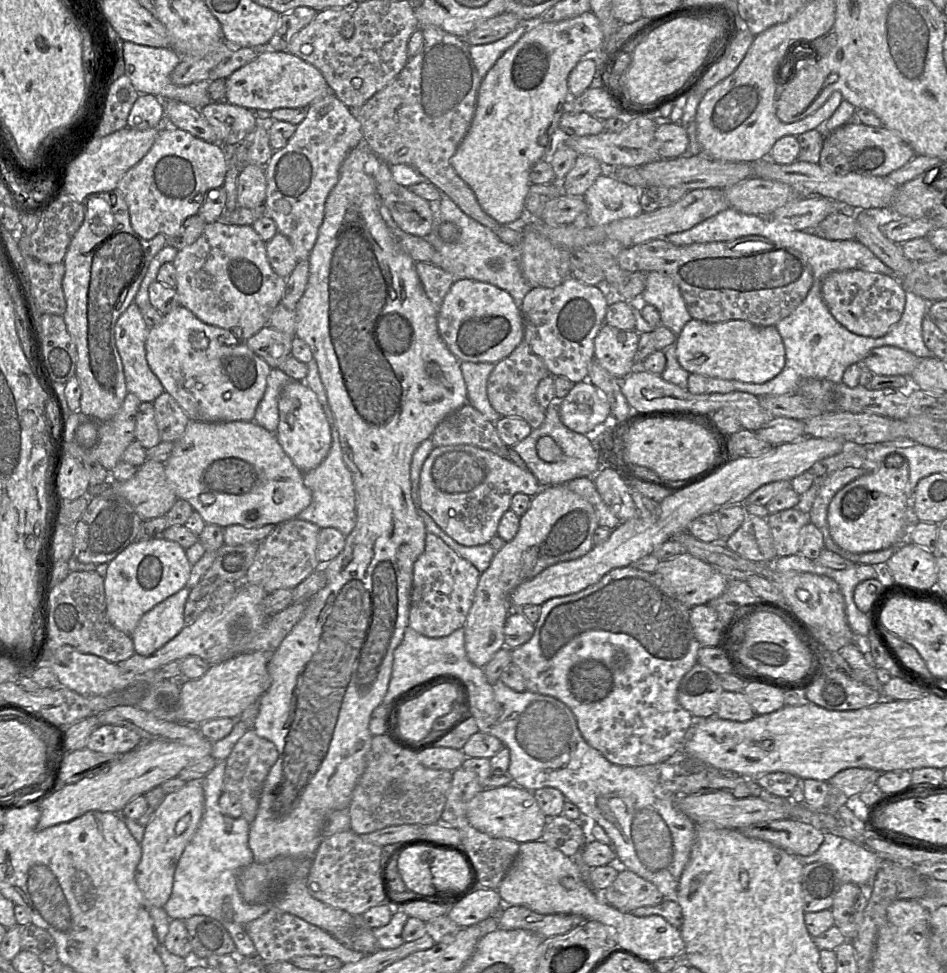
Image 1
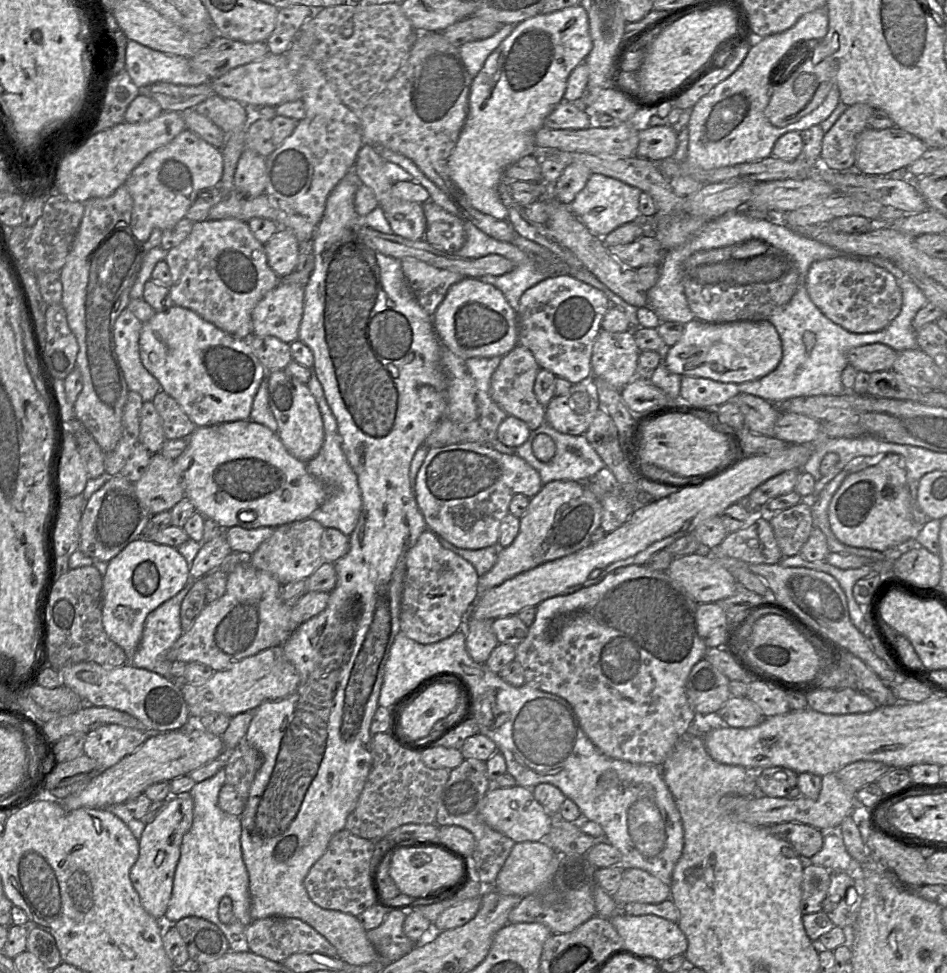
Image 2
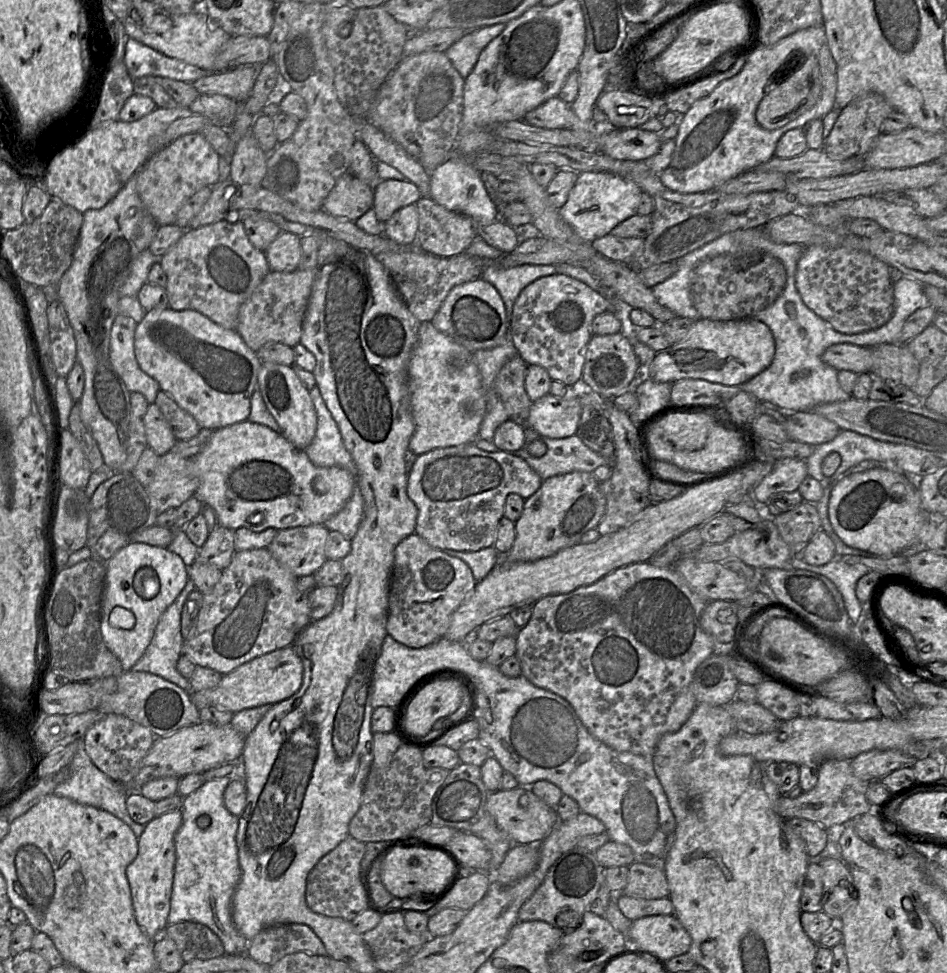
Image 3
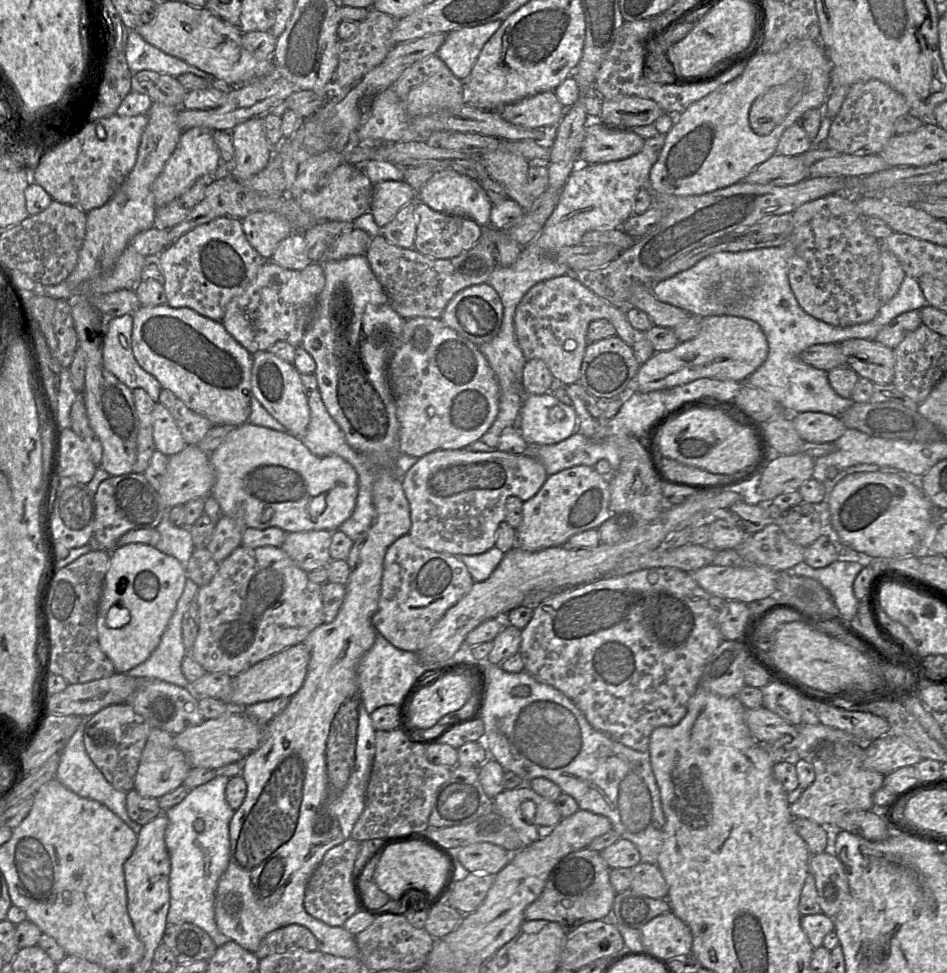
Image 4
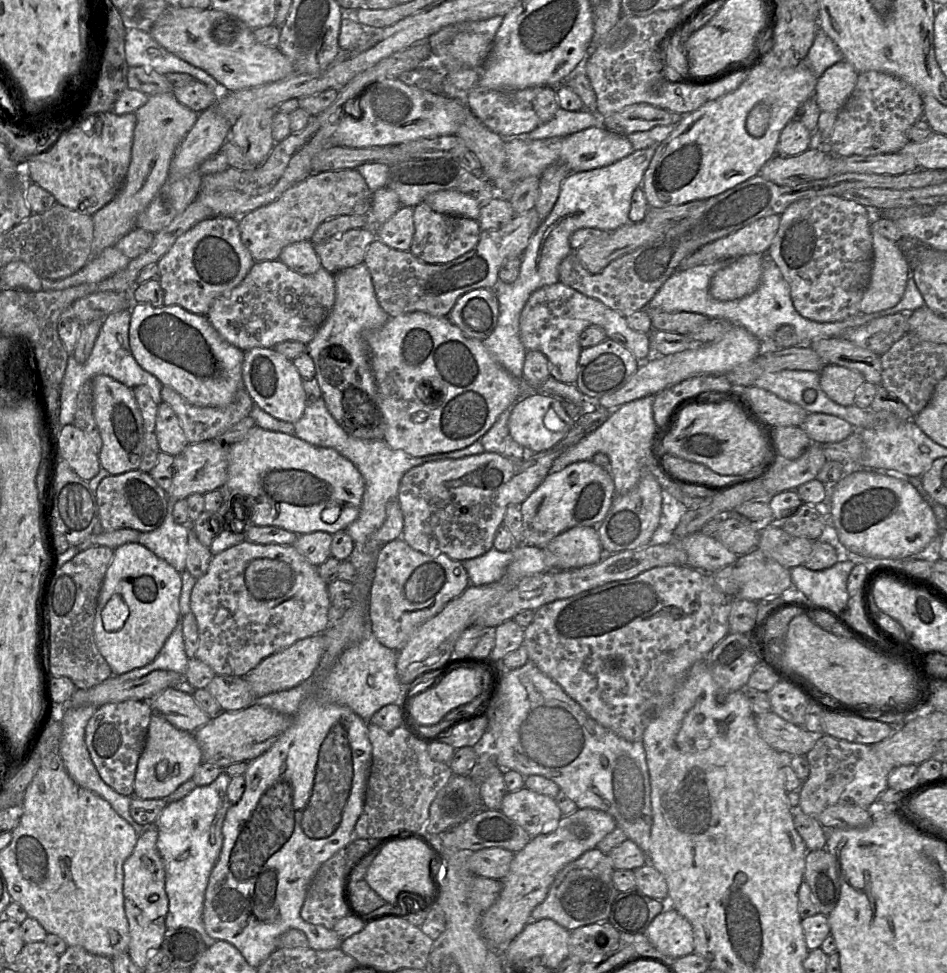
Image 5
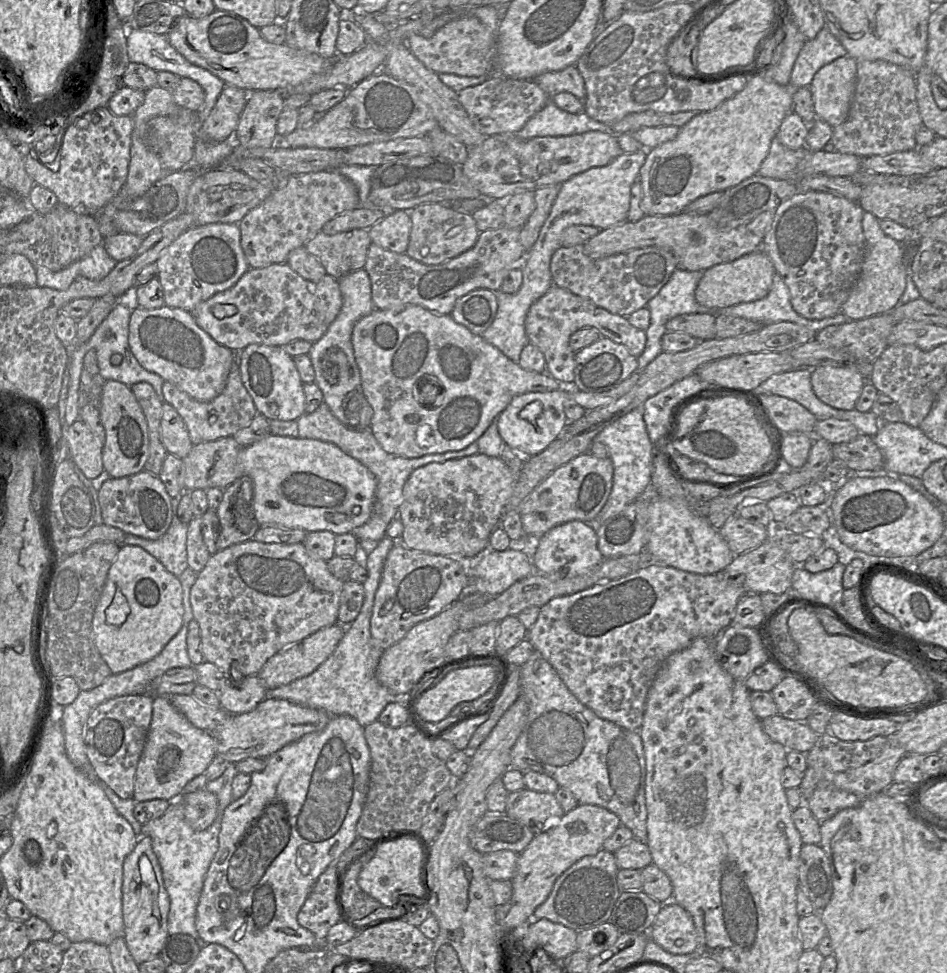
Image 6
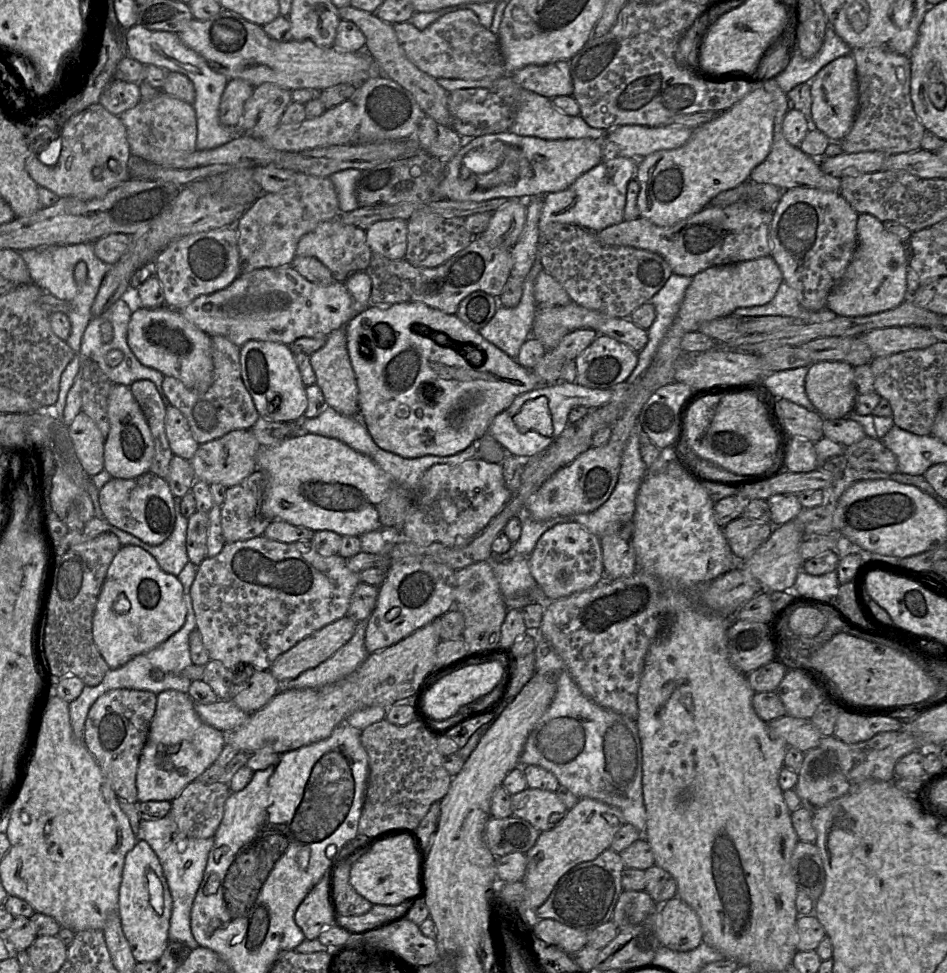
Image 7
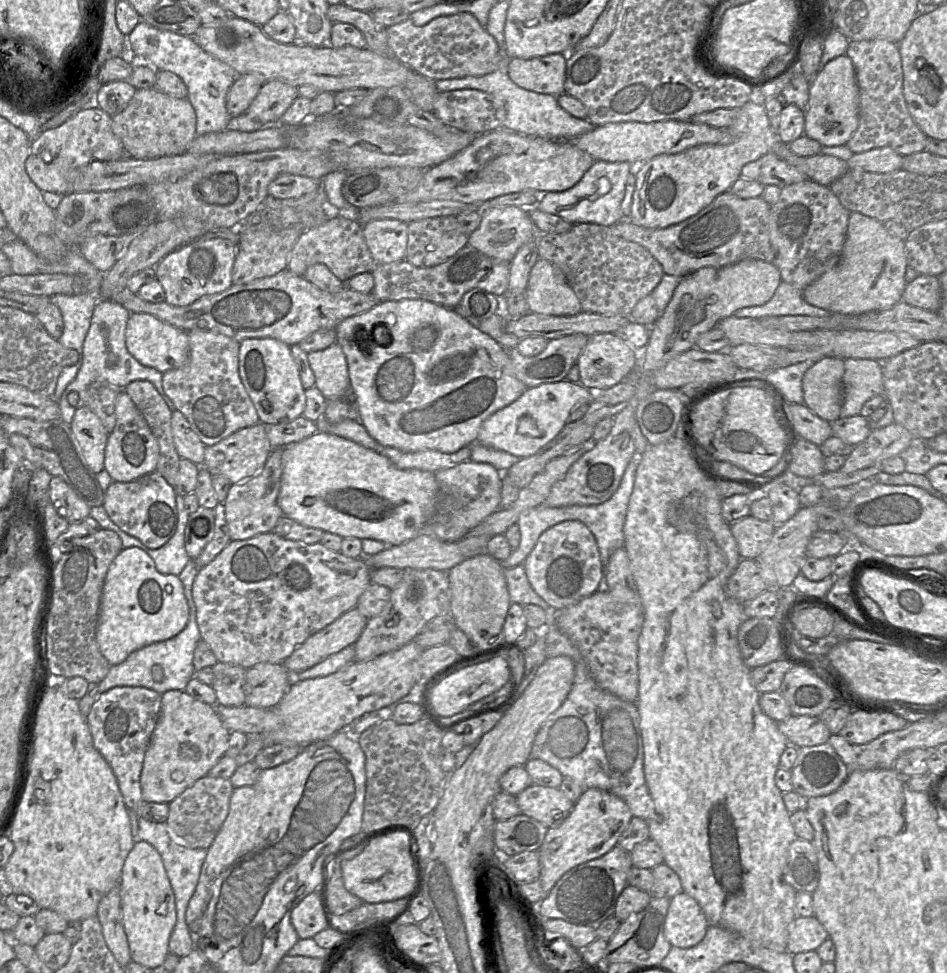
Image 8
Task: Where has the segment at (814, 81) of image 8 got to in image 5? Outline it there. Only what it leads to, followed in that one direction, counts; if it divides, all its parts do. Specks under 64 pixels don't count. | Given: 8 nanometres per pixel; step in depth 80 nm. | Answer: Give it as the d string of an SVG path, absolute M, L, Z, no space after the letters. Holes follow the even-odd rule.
M842 60L826 69L817 79L814 99L822 112L838 113L846 104L857 82L858 72Z

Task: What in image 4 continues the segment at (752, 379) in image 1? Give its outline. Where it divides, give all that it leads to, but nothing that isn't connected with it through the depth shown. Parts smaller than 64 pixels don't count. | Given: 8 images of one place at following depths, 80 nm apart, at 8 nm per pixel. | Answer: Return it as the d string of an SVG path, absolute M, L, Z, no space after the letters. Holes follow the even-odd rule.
M731 315L703 318L701 330L695 338L679 343L672 350L655 352L640 365L631 381L631 391L664 391L700 378L746 383L746 379L766 361L768 341L758 323Z

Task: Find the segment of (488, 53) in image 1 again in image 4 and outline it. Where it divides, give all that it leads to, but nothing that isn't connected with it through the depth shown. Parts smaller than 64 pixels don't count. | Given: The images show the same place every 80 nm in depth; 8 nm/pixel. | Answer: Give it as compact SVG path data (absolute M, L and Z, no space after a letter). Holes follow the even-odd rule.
M503 20L462 28L446 34L436 55L447 65L455 77L466 81L484 45L500 28Z

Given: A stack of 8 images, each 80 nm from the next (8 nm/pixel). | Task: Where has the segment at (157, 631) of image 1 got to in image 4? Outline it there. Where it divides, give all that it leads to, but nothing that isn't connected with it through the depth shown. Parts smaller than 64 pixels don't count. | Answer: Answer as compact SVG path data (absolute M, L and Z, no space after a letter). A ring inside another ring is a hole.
M187 577L182 595L158 646L146 661L125 674L137 678L156 678L190 688L191 684L182 672L182 660L187 655L182 639L182 619L189 603L196 599L198 589L196 583Z

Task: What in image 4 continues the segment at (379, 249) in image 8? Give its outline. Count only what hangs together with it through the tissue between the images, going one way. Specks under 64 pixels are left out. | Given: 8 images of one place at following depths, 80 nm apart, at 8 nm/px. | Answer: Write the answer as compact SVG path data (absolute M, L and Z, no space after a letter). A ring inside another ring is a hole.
M416 201L403 206L395 217L382 228L381 235L391 244L401 248L413 248L416 231Z

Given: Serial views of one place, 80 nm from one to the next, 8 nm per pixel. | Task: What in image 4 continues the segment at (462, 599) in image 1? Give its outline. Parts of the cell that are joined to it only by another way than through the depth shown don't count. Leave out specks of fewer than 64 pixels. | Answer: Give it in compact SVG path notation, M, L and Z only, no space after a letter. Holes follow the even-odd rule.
M408 534L401 536L385 553L381 591L372 624L394 647L417 652L435 624L473 583L466 565L458 557L421 548Z

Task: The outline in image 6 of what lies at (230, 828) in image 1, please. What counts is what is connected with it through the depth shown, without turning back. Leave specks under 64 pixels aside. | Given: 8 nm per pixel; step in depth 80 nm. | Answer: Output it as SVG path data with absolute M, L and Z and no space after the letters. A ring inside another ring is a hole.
M226 768L221 776L209 781L205 789L215 794L218 800L218 814L215 821L203 831L193 830L187 823L180 797L171 804L167 811L159 818L153 819L141 827L141 834L152 841L153 851L162 870L164 886L170 899L167 928L169 934L187 934L192 936L200 948L205 943L196 929L196 909L200 898L203 882L219 845L219 833L224 810L234 800L232 782L238 772L233 768Z

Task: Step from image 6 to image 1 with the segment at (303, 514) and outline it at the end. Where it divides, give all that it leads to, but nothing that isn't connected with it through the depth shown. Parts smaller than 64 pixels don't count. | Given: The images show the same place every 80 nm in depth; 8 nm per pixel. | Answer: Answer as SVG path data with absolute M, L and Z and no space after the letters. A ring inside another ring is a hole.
M191 420L183 435L174 442L164 464L166 476L175 487L178 498L188 501L206 524L222 528L234 524L246 528L278 525L296 518L312 501L312 493L303 481L304 473L284 452L276 435L254 421L208 423Z

